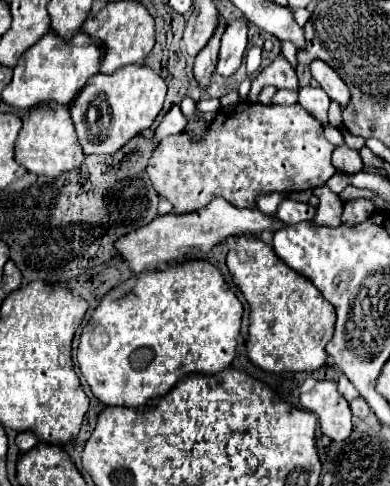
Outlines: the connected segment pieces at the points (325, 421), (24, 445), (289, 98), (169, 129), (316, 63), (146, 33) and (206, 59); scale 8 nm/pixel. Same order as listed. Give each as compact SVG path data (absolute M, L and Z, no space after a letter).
M320 380L316 386L300 396L300 404L304 410L314 412L320 422L322 434L332 438L334 442L342 442L352 432L352 414L346 398L338 392L336 382Z
M22 432L16 436L16 446L20 448L20 452L28 452L30 448L36 446L36 436L32 436L32 432Z
M278 90L272 98L272 106L282 106L282 104L296 104L298 102L298 94L292 90Z
M174 106L174 108L162 118L160 126L156 128L156 132L154 132L154 144L160 144L162 138L166 138L166 136L170 136L170 134L182 132L182 130L186 128L186 124L188 124L188 120L182 116L180 108Z
M312 60L310 70L312 70L312 78L318 80L322 90L344 108L350 100L350 92L348 92L348 86L342 82L342 78L322 60Z
M110 2L96 16L88 18L82 30L100 42L104 42L104 60L102 74L112 74L122 66L144 62L154 46L154 18L148 14L140 2Z
M218 18L218 26L216 26L216 32L212 36L212 40L198 52L198 56L194 58L194 76L196 80L206 86L208 84L208 78L210 74L214 72L216 68L216 60L218 60L218 48L220 48L220 38L226 30L226 20L224 18Z

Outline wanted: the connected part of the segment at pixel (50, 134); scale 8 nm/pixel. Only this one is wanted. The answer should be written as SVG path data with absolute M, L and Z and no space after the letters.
M40 104L32 108L16 138L16 162L26 166L29 172L47 177L77 169L86 158L82 152L80 144L76 144L76 128L72 124L70 108L64 104Z

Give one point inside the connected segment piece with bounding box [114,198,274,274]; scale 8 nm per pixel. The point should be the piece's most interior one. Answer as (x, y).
(173, 237)

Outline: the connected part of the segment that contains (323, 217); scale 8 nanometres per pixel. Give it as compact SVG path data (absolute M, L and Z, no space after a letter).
M326 185L314 188L313 194L319 198L319 207L312 221L318 226L325 225L332 228L340 226L344 203L339 195L334 194Z

